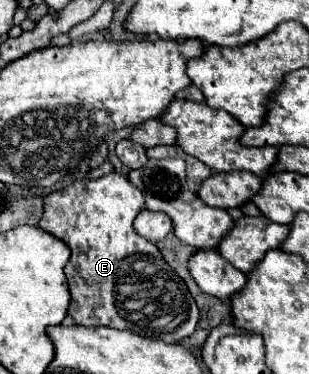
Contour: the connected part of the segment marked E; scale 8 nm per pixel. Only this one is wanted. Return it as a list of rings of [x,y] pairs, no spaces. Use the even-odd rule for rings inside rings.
[[[110,172],[96,180],[86,178],[48,194],[44,198],[40,226],[66,242],[72,250],[64,274],[72,294],[68,314],[76,324],[112,326],[174,344],[194,332],[198,308],[184,280],[166,264],[160,248],[134,230],[132,222],[144,208],[142,190],[136,188],[128,176]],[[148,304],[162,308],[162,312],[158,312],[158,318],[162,318],[160,328],[148,328],[150,320],[144,312]]]

